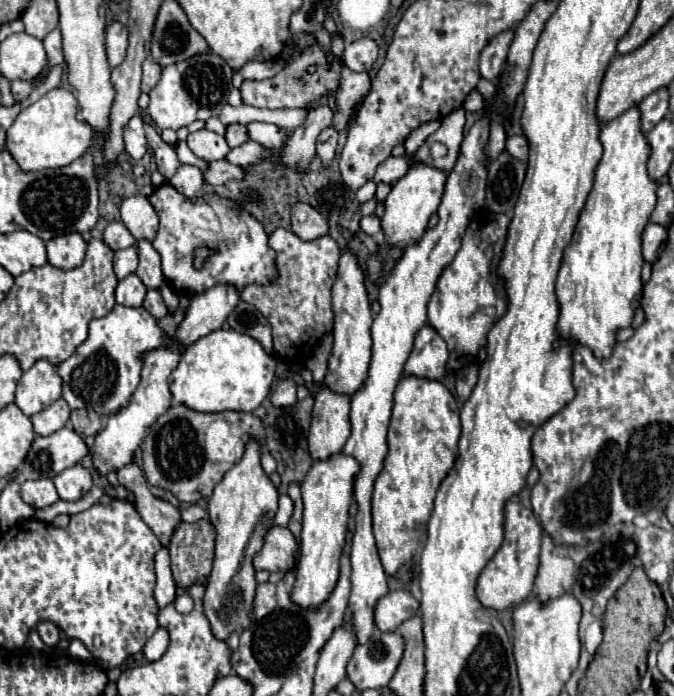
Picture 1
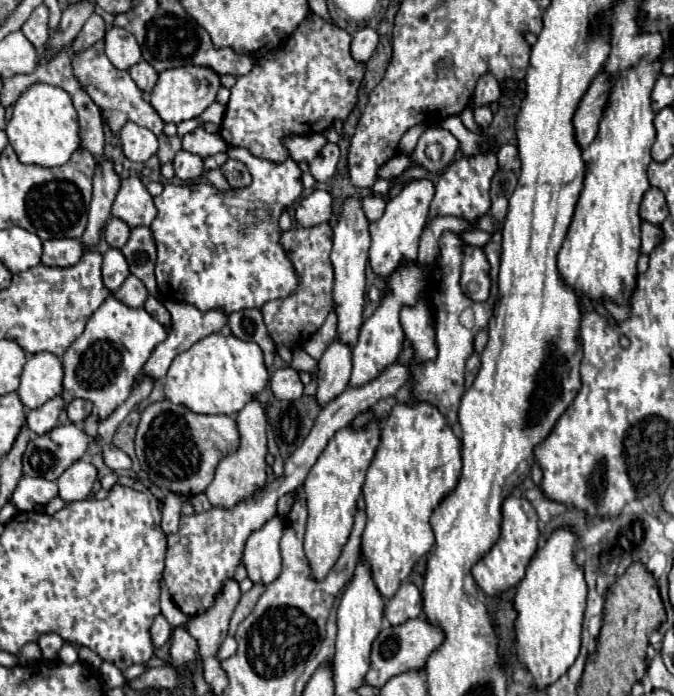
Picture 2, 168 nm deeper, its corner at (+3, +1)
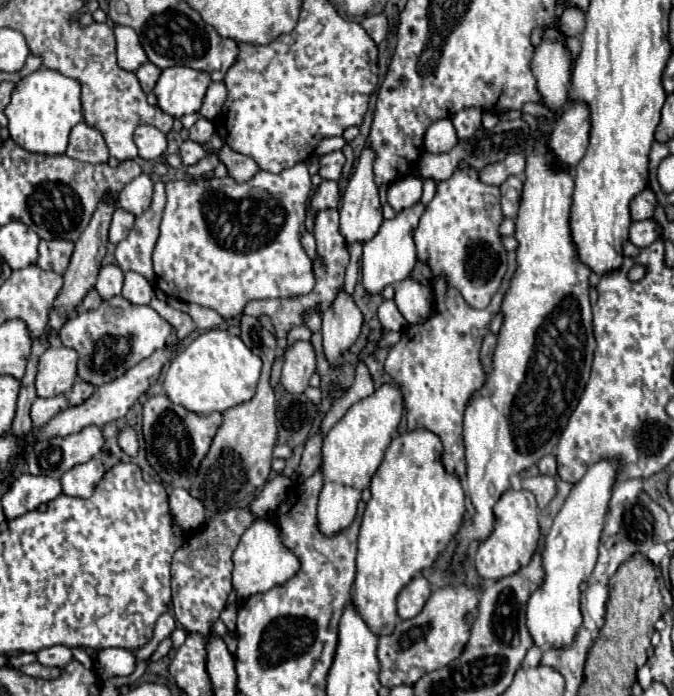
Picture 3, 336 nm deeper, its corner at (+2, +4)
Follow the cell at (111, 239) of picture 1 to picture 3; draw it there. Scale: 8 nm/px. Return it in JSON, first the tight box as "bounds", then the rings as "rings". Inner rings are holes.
{"bounds":[109,208,135,244],"rings":[[[117,208],[113,214],[113,220],[111,220],[111,228],[109,228],[109,242],[119,244],[121,240],[125,240],[129,230],[133,228],[133,220],[135,220],[133,214]]]}

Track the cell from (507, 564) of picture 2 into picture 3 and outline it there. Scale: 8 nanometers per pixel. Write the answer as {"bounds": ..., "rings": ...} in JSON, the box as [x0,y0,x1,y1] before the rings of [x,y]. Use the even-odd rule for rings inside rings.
{"bounds":[475,490,541,580],"rings":[[[507,490],[493,508],[495,512],[495,528],[493,534],[483,540],[475,554],[475,568],[485,580],[499,580],[515,574],[519,568],[527,566],[537,550],[541,532],[539,532],[539,508],[535,496],[529,490]]]}

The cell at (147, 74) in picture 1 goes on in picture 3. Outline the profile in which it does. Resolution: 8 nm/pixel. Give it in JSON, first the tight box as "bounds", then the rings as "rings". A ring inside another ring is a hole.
{"bounds":[137,62,161,94],"rings":[[[147,62],[147,64],[143,64],[137,72],[137,78],[139,78],[139,82],[141,82],[141,88],[143,88],[143,92],[145,94],[149,94],[149,92],[153,92],[153,86],[155,86],[155,82],[159,80],[159,74],[161,74],[161,68],[157,68],[157,66],[153,66],[151,62]]]}

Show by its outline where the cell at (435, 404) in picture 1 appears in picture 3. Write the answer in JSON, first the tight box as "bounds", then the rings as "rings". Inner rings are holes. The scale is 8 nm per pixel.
{"bounds":[353,428,465,636],"rings":[[[427,428],[407,430],[395,434],[381,466],[371,478],[371,500],[367,502],[365,516],[359,532],[359,552],[357,552],[357,576],[353,590],[353,604],[357,606],[361,618],[369,628],[381,636],[391,634],[399,616],[395,610],[395,598],[411,578],[423,568],[431,566],[439,552],[453,540],[455,532],[461,526],[465,514],[465,494],[461,480],[455,474],[449,474],[443,464],[443,444],[437,434]]]}

